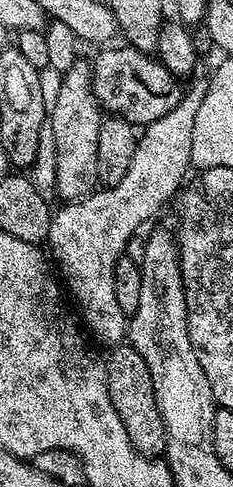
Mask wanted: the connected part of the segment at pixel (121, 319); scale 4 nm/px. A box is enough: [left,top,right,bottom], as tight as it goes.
[47,70,210,346]

